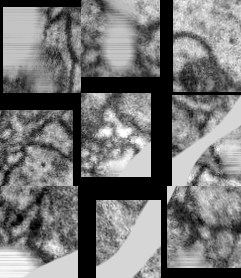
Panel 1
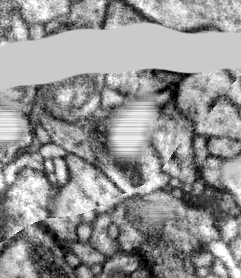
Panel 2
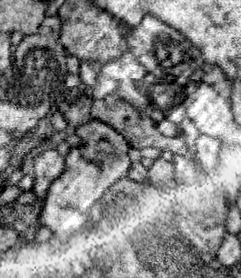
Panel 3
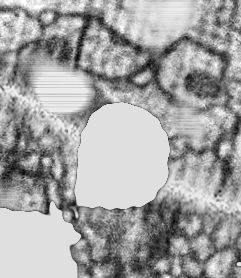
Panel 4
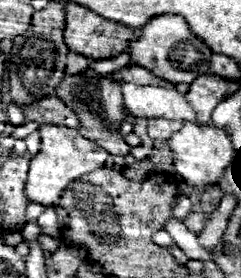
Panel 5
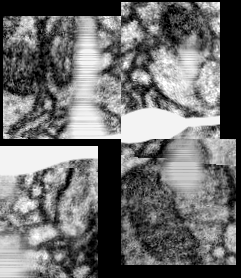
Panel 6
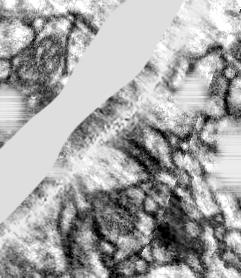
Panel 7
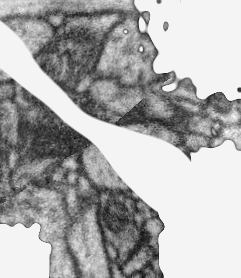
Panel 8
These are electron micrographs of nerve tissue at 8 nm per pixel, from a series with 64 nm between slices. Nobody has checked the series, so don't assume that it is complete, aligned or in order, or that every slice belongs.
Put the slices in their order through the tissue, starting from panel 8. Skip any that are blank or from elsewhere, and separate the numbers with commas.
8, 7, 4, 2, 5, 1, 6, 3

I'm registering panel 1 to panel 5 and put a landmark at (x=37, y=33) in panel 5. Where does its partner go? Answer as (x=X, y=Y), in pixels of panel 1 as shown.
(x=48, y=44)

